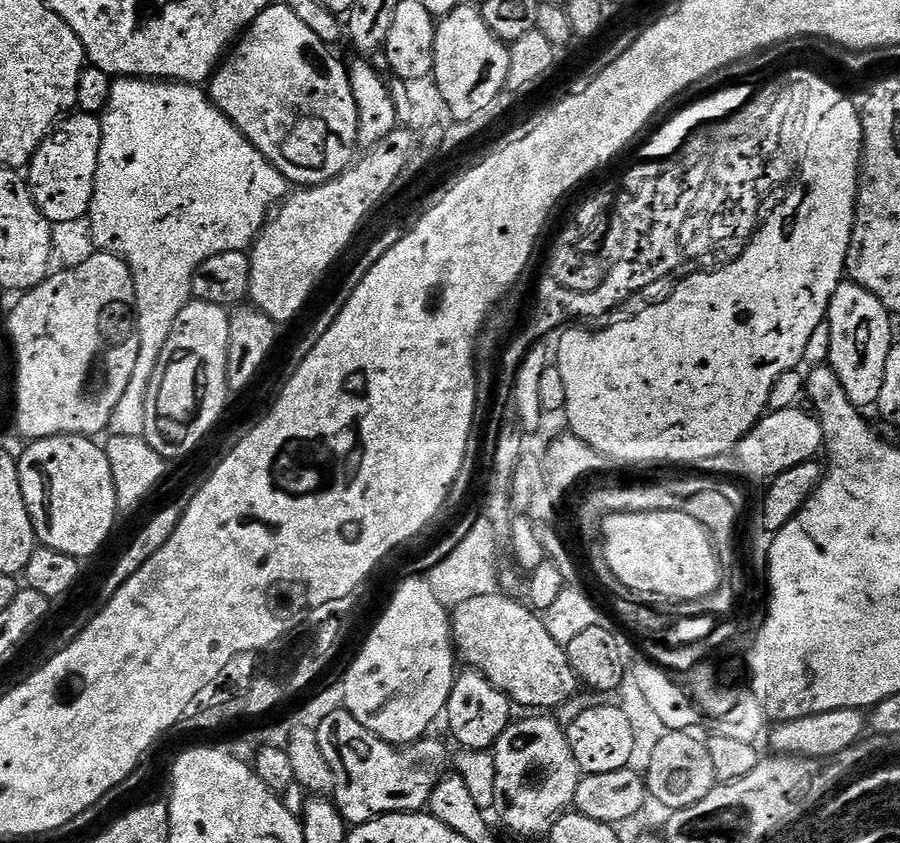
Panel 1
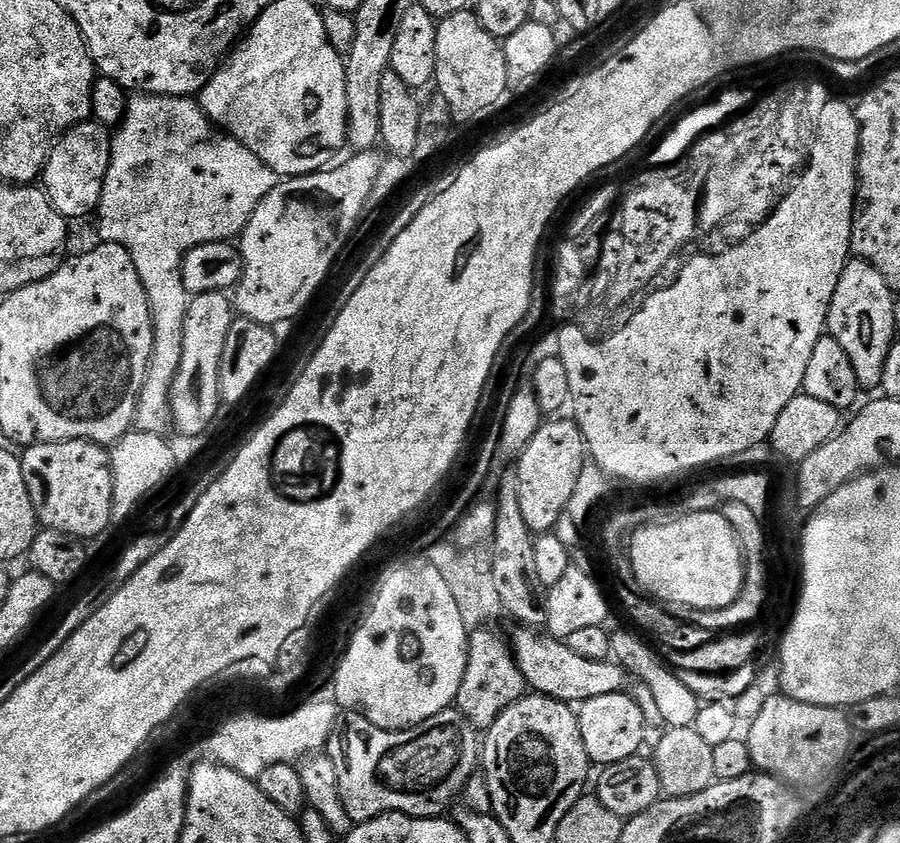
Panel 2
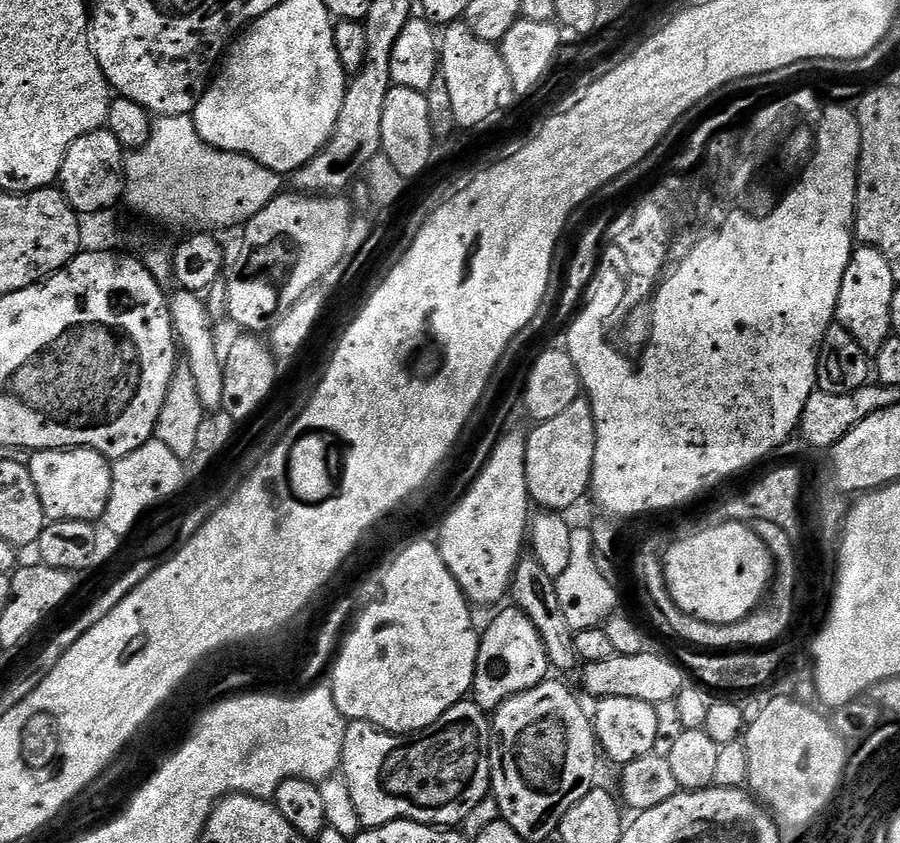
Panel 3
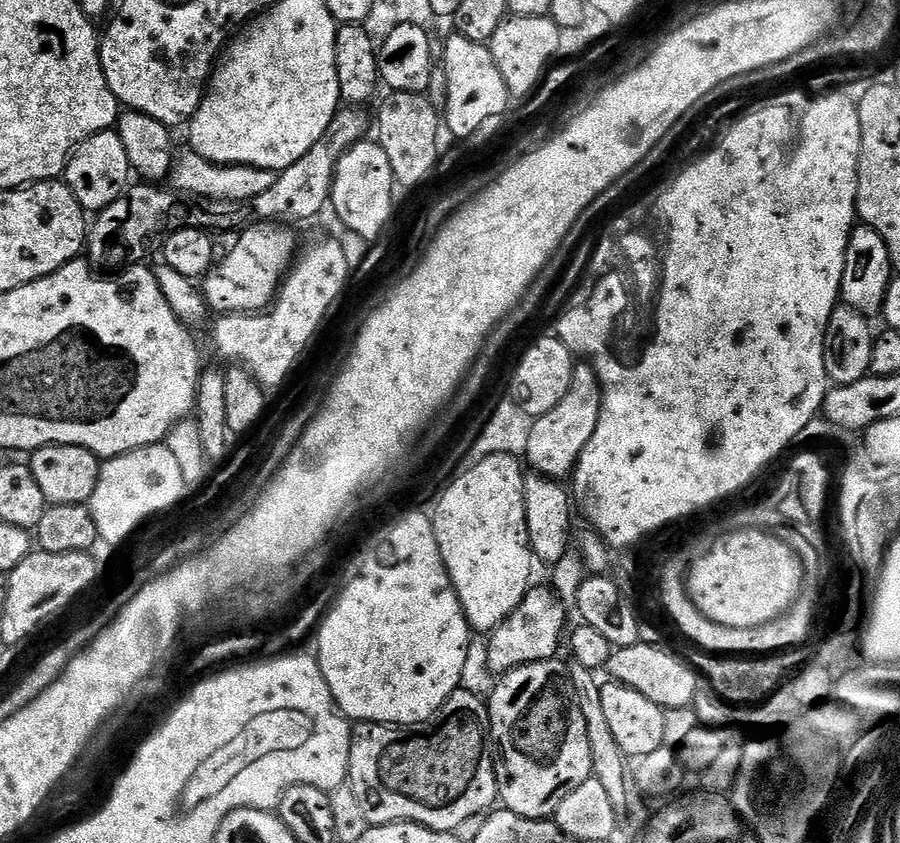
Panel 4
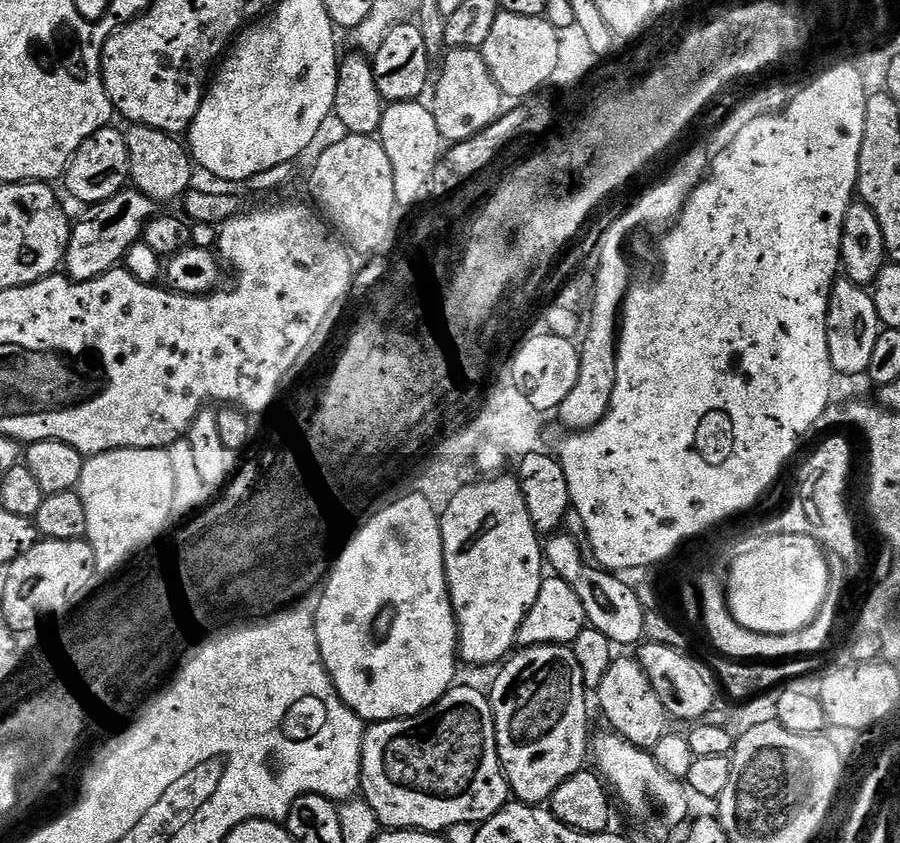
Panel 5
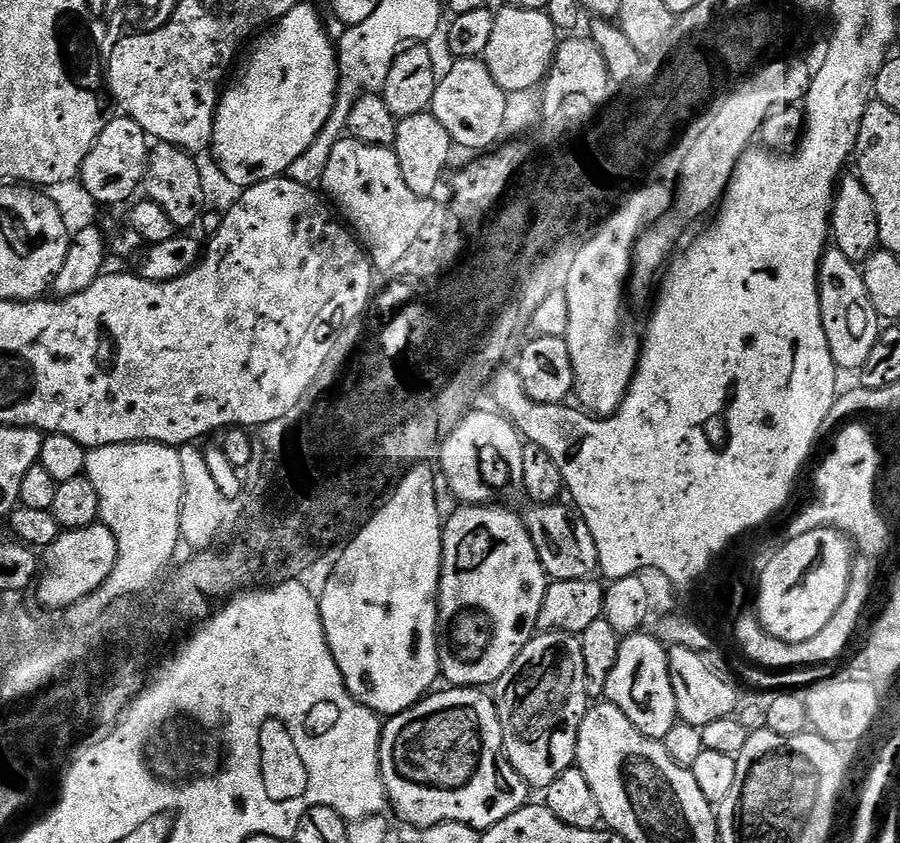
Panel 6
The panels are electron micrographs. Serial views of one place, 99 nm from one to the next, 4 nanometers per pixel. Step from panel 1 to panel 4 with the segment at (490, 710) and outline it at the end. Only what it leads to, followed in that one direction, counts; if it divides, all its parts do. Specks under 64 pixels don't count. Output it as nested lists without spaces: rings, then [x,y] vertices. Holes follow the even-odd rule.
[[[529,587],[522,602],[511,612],[498,627],[492,629],[488,640],[488,668],[495,674],[503,674],[523,664],[550,660],[562,648],[566,636],[564,628],[564,608],[559,596],[551,587]],[[564,607],[564,608],[563,608]]]

